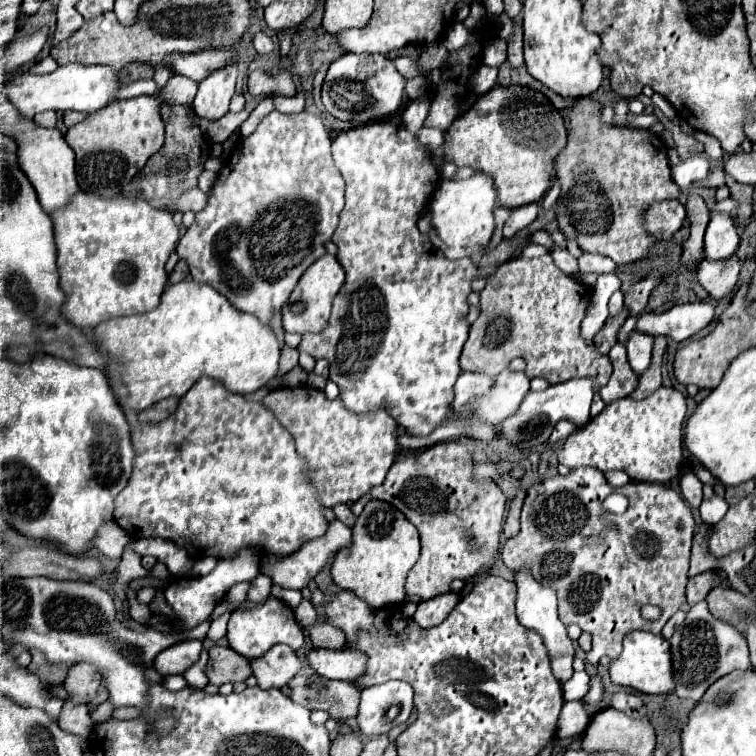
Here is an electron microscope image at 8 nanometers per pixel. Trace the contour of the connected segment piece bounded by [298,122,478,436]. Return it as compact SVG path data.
M380 122L380 124L374 124L374 126L362 126L362 128L356 128L356 130L342 132L332 142L332 156L334 156L334 162L336 162L336 166L342 172L342 178L346 182L346 206L340 212L338 230L332 236L332 242L338 246L336 258L344 268L346 280L344 280L340 292L334 298L328 326L318 334L304 334L298 350L308 352L314 358L326 358L330 362L330 380L338 384L340 398L342 398L342 402L344 402L344 406L348 410L368 414L370 410L378 410L380 406L384 406L386 412L402 428L408 430L408 434L412 434L412 436L428 436L450 414L450 404L452 404L452 396L454 396L452 388L454 388L454 382L456 382L456 378L460 374L460 364L458 364L460 362L460 352L462 352L464 342L468 340L468 330L470 330L470 324L468 324L468 320L464 316L468 316L468 308L470 308L468 296L472 292L472 282L478 278L478 266L470 258L448 260L438 248L432 246L430 238L422 236L422 232L418 230L418 220L420 220L422 210L430 202L430 196L434 194L434 190L436 190L436 186L440 182L440 172L432 164L428 150L418 142L418 138L414 134L410 134L408 130L404 130L400 126L394 126L390 122Z

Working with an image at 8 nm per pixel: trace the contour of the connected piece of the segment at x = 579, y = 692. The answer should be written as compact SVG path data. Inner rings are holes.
M574 672L572 678L562 684L564 700L582 700L588 692L588 680L590 676L586 672Z

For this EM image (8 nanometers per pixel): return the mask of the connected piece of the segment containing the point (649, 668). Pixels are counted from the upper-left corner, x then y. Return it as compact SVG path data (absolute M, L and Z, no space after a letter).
M630 632L624 638L624 650L618 660L608 666L610 680L618 686L634 688L644 694L668 694L674 690L674 680L670 674L670 644L662 636L652 632Z

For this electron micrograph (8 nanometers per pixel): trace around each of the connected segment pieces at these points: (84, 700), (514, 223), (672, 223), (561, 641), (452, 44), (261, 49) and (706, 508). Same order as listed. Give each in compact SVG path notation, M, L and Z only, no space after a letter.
M72 666L64 680L64 688L68 692L66 702L72 704L90 704L98 694L100 678L90 670L90 666Z
M530 204L530 206L524 206L524 208L514 208L510 218L504 224L504 238L506 240L512 238L516 232L530 226L536 218L538 218L538 206L536 204Z
M680 200L660 202L658 206L652 206L646 214L646 228L652 230L652 234L662 234L662 240L670 240L676 230L686 220L686 208Z
M520 570L516 574L516 586L518 586L518 598L516 598L516 614L518 620L524 628L534 630L536 634L540 634L540 638L544 640L544 646L548 650L550 660L556 660L560 656L574 656L574 646L572 640L566 634L566 626L560 622L558 618L558 610L556 610L556 594L552 588L542 586L538 582L534 582L534 578L530 578L530 574L526 574L526 570Z
M454 22L450 26L450 30L446 32L442 44L446 46L448 52L456 52L456 50L460 50L460 48L470 44L470 36L472 36L472 30L468 30L462 22Z
M260 30L260 32L254 34L254 38L252 38L252 46L256 48L258 54L270 54L272 48L274 48L274 42L270 40L270 36L264 34L264 30Z
M714 494L712 498L708 498L708 500L702 500L702 504L700 504L700 516L702 516L702 522L704 524L716 524L724 514L728 512L728 504L726 504L726 500L722 498L722 496L718 496L718 494Z

